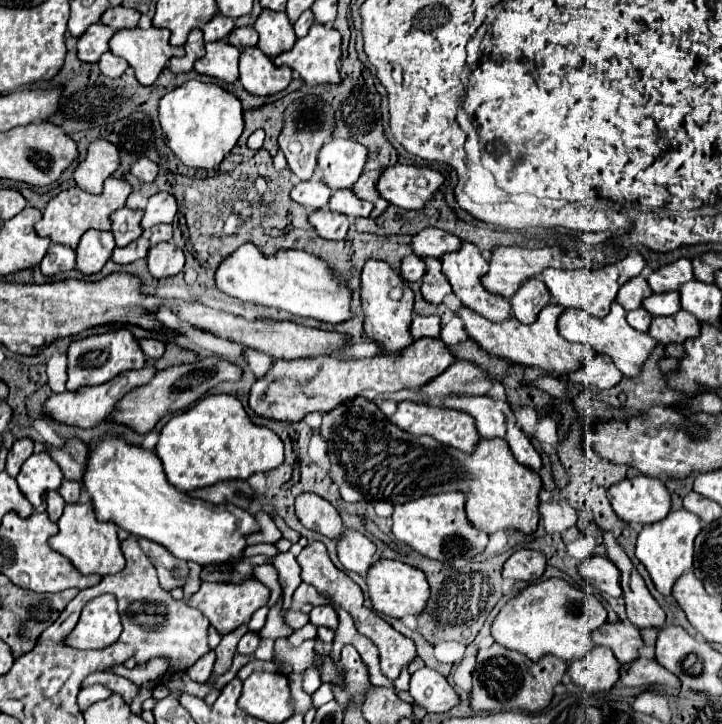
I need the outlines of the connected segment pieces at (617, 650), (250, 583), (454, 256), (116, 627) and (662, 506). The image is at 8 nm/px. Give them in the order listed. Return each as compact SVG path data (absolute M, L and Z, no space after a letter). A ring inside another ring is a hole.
M624 622L602 624L592 634L592 644L594 646L608 646L620 664L636 660L638 650L644 646L644 642L640 638L640 630L634 628L632 624L624 624Z
M254 578L246 580L244 584L212 584L212 582L202 582L200 590L192 596L190 606L198 608L210 620L210 624L218 630L218 634L224 636L224 634L236 630L238 626L246 624L258 608L266 606L268 598L270 598L270 590L262 582L258 582Z
M462 242L462 248L458 252L446 254L442 256L442 272L446 274L448 282L452 284L454 294L462 300L462 304L474 312L478 312L480 316L484 316L490 322L500 322L500 320L508 320L510 318L510 302L502 296L494 296L490 292L486 292L486 288L482 288L482 276L488 272L488 262L482 258L480 250L470 244L470 242Z
M102 594L84 606L76 628L66 638L66 644L78 650L102 650L112 646L120 632L122 624L116 600L110 594Z
M634 476L614 484L608 500L618 518L626 524L654 524L670 512L670 494L658 478Z

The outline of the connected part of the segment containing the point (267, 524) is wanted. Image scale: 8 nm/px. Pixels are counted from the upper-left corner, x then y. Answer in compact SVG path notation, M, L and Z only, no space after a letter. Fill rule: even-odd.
M258 512L258 514L256 514L256 522L260 524L260 532L256 532L256 534L252 534L252 536L248 538L250 544L260 544L260 542L276 544L276 542L282 538L280 530L276 528L276 524L272 522L272 518L270 518L268 514Z

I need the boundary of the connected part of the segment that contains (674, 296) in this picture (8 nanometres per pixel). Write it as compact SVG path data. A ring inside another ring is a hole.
M666 292L666 294L652 294L642 304L652 316L674 316L674 312L680 310L680 296L678 292Z

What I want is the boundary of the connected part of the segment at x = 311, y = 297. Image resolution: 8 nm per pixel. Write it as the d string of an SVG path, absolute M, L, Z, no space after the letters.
M242 244L220 264L216 284L220 292L240 298L242 302L280 308L296 316L308 316L328 324L340 324L352 318L352 288L336 276L328 262L302 250L284 250L278 252L278 256L264 256L254 244Z

